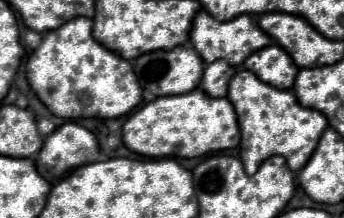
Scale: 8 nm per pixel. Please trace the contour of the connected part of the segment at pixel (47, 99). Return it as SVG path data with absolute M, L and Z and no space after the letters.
M78 16L44 36L42 44L28 60L28 82L36 90L36 96L62 118L118 118L134 110L142 100L142 88L132 72L132 64L98 44L92 38L92 20L84 16Z

